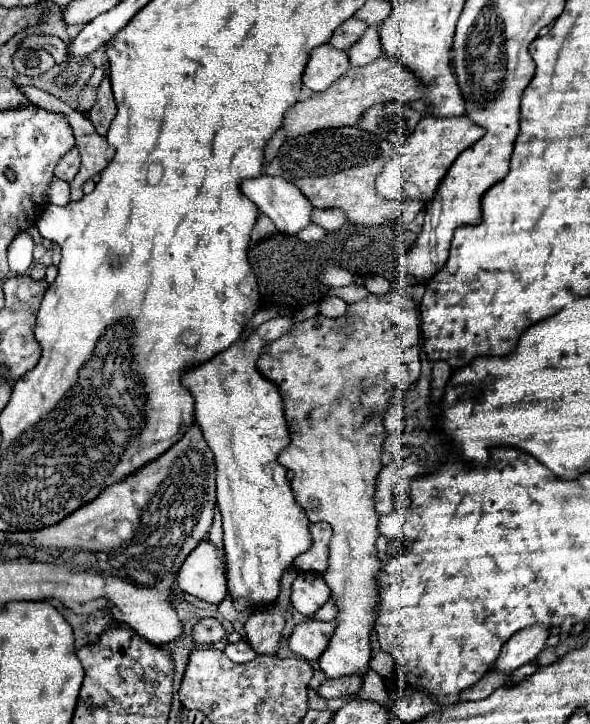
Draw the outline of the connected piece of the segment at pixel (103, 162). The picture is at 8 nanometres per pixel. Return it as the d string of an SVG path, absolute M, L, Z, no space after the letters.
M57 106L53 110L69 120L69 126L73 128L75 142L81 152L81 170L75 176L75 180L69 184L71 186L71 200L77 202L83 198L83 184L89 178L93 178L95 174L101 174L105 170L105 166L113 160L115 150L107 142L105 136L97 134L95 126L91 124L91 120L87 116L81 116L71 106Z

